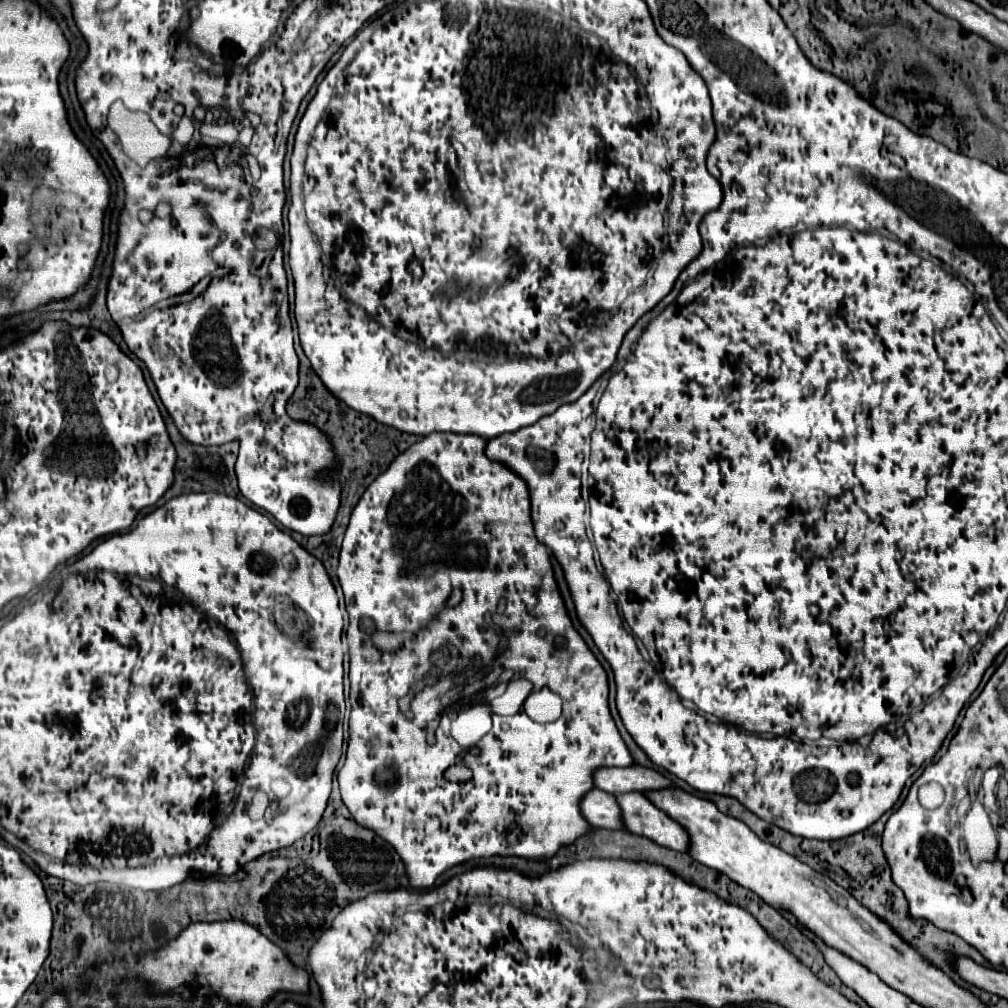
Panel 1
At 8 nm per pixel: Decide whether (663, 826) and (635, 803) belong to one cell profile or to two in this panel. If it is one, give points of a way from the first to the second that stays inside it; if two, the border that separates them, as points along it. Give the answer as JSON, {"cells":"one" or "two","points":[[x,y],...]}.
{"cells":"one","points":[[661,829],[649,808]]}

